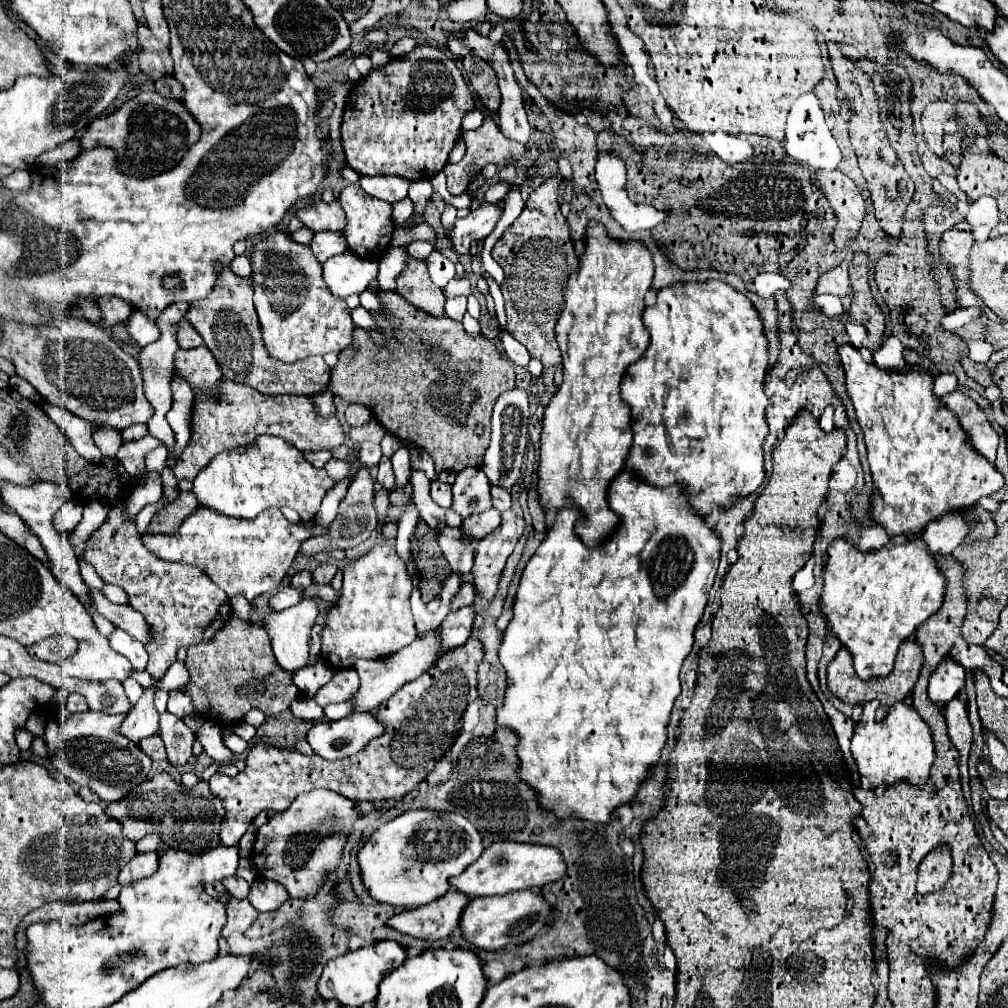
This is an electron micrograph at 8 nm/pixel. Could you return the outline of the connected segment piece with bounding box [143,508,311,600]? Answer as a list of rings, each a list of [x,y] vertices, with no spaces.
[[[199,508],[193,516],[185,518],[183,526],[175,532],[175,534],[145,534],[143,536],[143,544],[159,558],[163,560],[171,560],[171,562],[185,562],[185,564],[193,564],[197,568],[201,568],[203,572],[207,572],[207,576],[227,592],[227,596],[235,596],[235,594],[245,594],[249,600],[253,600],[255,596],[263,594],[263,592],[271,592],[275,590],[281,580],[285,578],[291,562],[297,556],[299,544],[311,536],[309,530],[311,522],[307,524],[291,524],[279,510],[265,510],[263,514],[259,514],[259,518],[253,518],[251,522],[247,520],[239,520],[239,518],[223,518],[223,514],[215,514],[213,510],[203,510]]]

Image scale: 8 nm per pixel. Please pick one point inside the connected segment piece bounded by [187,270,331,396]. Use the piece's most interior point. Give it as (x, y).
(227, 322)

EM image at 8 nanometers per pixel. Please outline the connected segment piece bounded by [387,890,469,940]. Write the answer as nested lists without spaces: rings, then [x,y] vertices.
[[[451,890],[443,898],[427,906],[419,906],[413,910],[403,910],[387,920],[387,926],[421,938],[421,940],[439,940],[447,938],[461,922],[463,908],[469,904],[469,898],[459,890]]]

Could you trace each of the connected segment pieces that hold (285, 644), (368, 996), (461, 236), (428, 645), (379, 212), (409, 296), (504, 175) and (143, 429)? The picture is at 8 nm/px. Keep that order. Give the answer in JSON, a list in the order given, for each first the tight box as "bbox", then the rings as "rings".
[{"bbox":[263,598,319,666],"rings":[[[313,598],[301,600],[283,612],[271,614],[263,620],[271,642],[275,644],[275,658],[281,666],[305,666],[309,658],[309,632],[319,616],[319,606]]]},{"bbox":[319,940,407,1006],"rings":[[[393,940],[375,942],[371,946],[363,946],[355,952],[347,952],[335,960],[329,960],[321,980],[319,980],[319,994],[325,1000],[339,1000],[343,1006],[363,1006],[367,1002],[375,1002],[377,986],[385,978],[387,972],[399,968],[407,960],[407,950]]]},{"bbox":[447,200,505,254],"rings":[[[505,200],[497,204],[483,204],[477,210],[471,210],[469,216],[457,220],[453,232],[447,234],[453,242],[455,252],[467,254],[469,244],[475,240],[475,236],[489,236],[503,216],[503,206],[505,206]]]},{"bbox":[349,628,439,712],"rings":[[[439,628],[429,630],[427,634],[421,634],[415,638],[415,642],[411,642],[409,646],[405,646],[403,650],[391,654],[385,660],[359,660],[355,664],[355,670],[361,678],[361,686],[357,690],[357,694],[353,694],[353,698],[349,698],[349,702],[353,704],[353,708],[357,712],[369,712],[369,710],[377,710],[387,698],[391,698],[395,694],[395,690],[399,690],[399,686],[403,686],[405,682],[411,682],[415,678],[419,678],[425,670],[429,670],[431,666],[435,666],[437,658],[439,658]]]},{"bbox":[339,184,393,260],"rings":[[[349,184],[341,190],[339,194],[339,202],[347,214],[347,226],[343,230],[347,244],[351,248],[351,252],[355,252],[357,256],[369,258],[369,260],[377,260],[381,258],[381,254],[389,248],[391,242],[391,234],[393,234],[393,206],[389,202],[379,202],[377,198],[371,198],[369,194],[363,194],[363,190],[359,190],[359,184]]]},{"bbox":[395,256,445,318],"rings":[[[411,256],[407,258],[403,272],[397,276],[395,292],[427,314],[433,314],[437,318],[445,316],[445,294],[431,282],[427,264],[423,260],[415,260]]]},{"bbox":[499,164,525,184],"rings":[[[509,164],[509,166],[501,168],[499,178],[501,178],[501,180],[507,180],[507,182],[511,182],[511,184],[523,184],[523,182],[525,182],[525,170],[519,168],[517,164]]]},{"bbox":[121,424,149,438],"rings":[[[131,424],[129,428],[121,430],[121,436],[123,438],[143,438],[147,436],[149,430],[147,430],[147,424]]]}]

